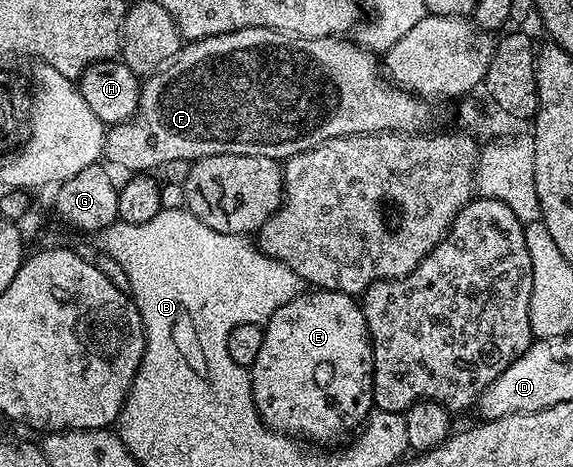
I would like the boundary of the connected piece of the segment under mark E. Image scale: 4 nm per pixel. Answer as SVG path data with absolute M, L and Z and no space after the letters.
M305 290L287 302L287 306L279 306L263 327L263 346L251 369L253 401L262 422L275 432L284 432L286 436L302 436L306 441L325 444L321 446L332 445L329 444L332 440L344 441L350 434L356 433L375 408L373 343L369 341L360 303L345 292Z

